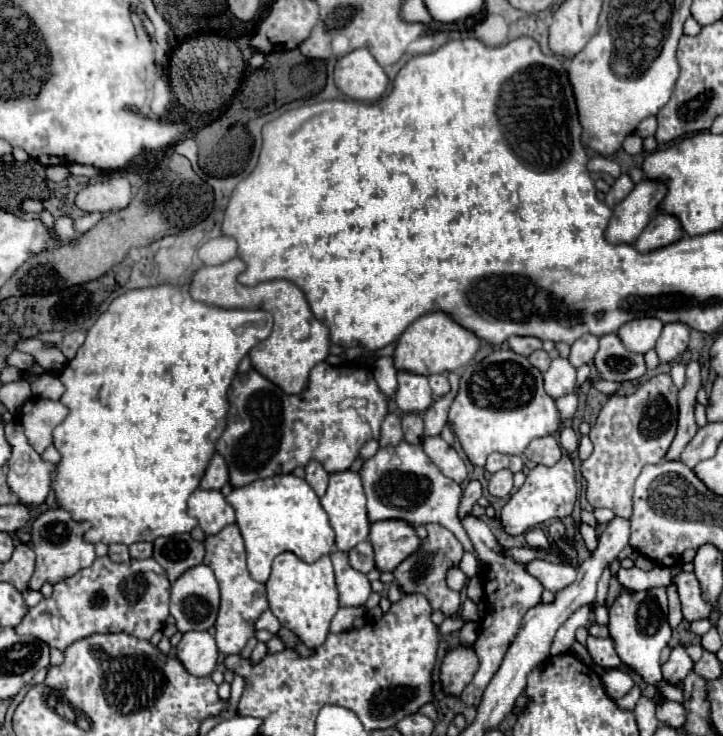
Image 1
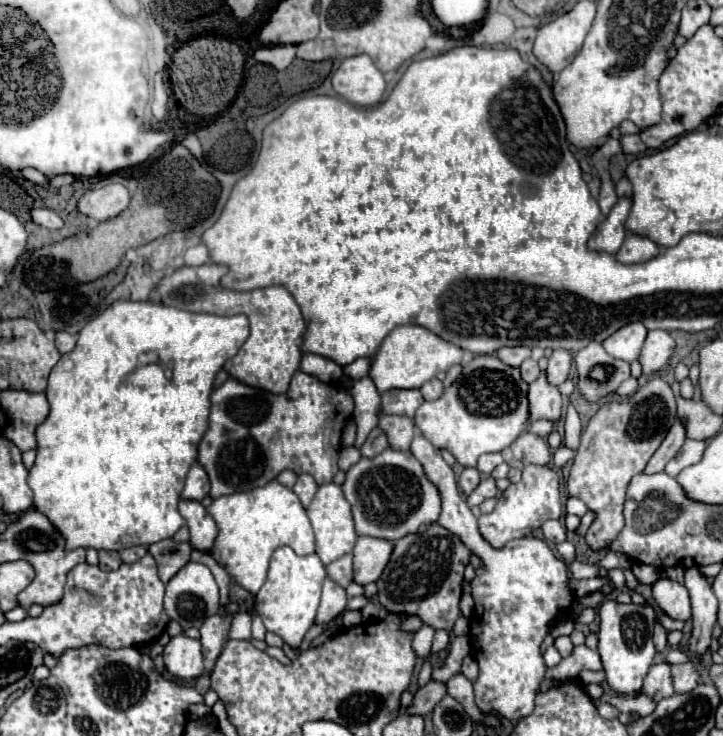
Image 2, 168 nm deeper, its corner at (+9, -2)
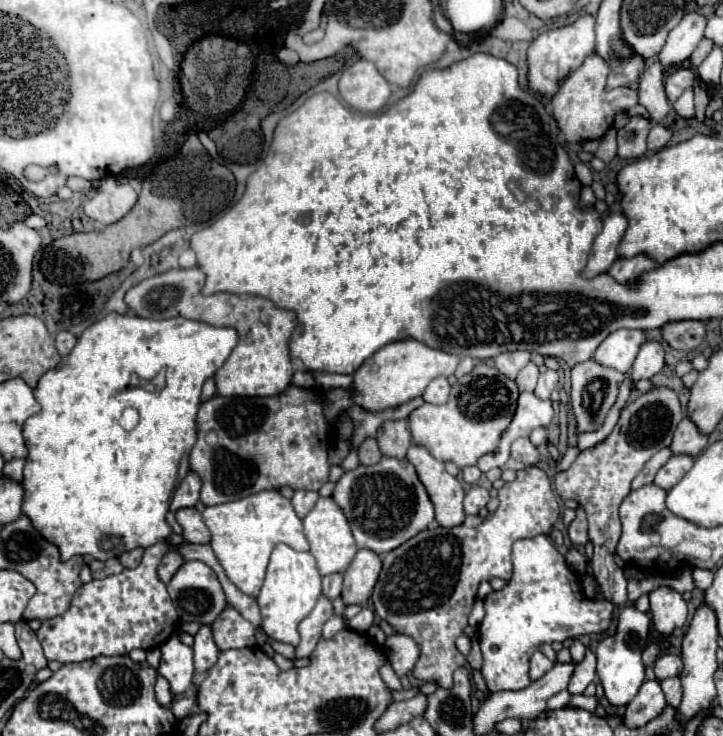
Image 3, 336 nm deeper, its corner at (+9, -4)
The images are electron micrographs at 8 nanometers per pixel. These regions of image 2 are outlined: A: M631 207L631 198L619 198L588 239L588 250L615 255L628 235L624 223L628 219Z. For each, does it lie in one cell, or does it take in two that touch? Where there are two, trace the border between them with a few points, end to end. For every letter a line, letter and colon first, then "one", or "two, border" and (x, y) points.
A: one

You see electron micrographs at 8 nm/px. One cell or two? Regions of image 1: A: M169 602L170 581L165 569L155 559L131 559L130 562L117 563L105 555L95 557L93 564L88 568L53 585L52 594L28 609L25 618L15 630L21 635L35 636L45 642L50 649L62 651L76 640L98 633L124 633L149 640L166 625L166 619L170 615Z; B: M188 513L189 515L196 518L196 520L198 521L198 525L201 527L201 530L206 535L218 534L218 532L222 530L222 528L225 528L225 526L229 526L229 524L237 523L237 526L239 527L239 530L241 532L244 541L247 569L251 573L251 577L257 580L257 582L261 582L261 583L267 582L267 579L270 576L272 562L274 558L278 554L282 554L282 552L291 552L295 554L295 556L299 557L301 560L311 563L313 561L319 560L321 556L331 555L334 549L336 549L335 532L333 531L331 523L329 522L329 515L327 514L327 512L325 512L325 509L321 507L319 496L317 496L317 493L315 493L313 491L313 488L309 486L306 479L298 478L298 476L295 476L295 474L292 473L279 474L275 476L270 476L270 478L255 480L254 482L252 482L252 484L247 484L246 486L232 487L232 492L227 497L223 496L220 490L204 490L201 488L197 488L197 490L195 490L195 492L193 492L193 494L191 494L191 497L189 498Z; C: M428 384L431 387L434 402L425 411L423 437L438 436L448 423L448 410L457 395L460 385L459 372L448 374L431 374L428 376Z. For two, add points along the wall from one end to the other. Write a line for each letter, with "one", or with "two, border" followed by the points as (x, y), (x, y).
A: one
B: two, border (226, 497), (226, 501), (234, 510), (236, 522)
C: two, border (447, 374), (449, 390), (435, 400)

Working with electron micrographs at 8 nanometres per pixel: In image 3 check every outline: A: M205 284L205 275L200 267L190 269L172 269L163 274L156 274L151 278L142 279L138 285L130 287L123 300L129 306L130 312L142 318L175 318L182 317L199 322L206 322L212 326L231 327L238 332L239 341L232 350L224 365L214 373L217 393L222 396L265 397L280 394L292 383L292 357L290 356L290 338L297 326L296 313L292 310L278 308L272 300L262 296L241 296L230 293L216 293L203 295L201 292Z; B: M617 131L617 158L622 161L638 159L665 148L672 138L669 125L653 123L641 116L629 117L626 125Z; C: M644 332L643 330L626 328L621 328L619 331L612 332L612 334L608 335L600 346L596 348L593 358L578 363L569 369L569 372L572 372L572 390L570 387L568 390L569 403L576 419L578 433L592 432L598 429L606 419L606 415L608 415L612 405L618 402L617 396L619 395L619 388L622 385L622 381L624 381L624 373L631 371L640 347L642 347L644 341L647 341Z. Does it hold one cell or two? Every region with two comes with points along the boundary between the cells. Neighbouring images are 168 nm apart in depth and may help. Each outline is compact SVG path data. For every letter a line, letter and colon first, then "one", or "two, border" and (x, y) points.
A: one
B: two, border (653, 123), (646, 136), (646, 150), (648, 152)
C: two, border (593, 359), (618, 369), (623, 373)

